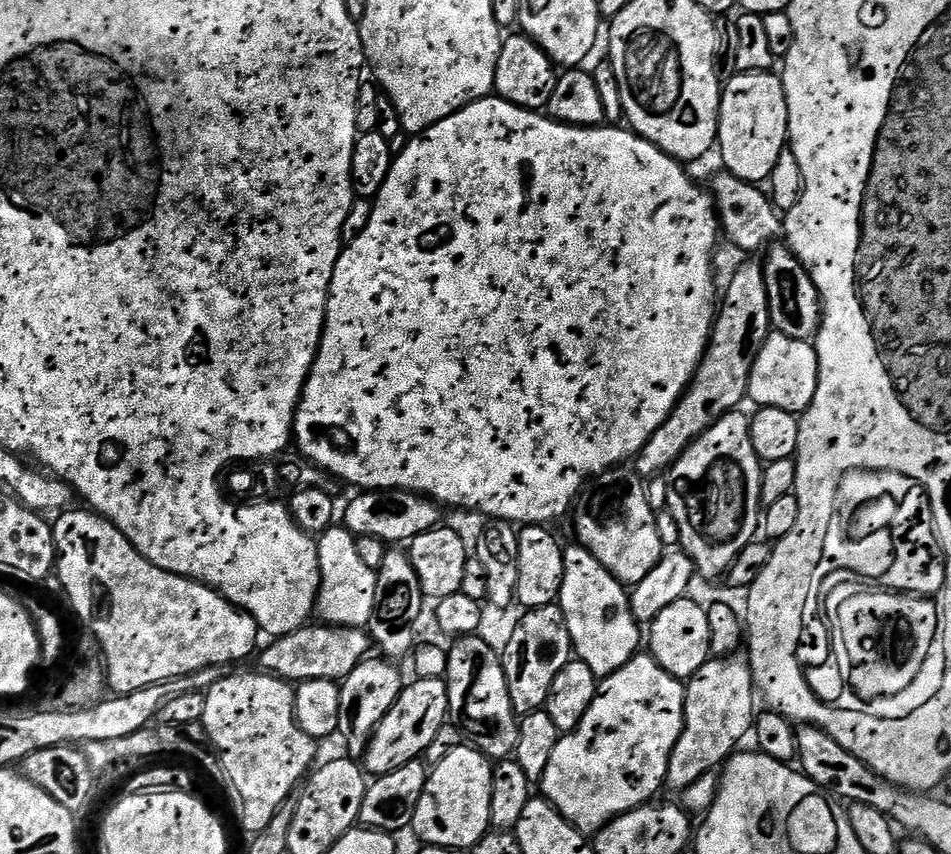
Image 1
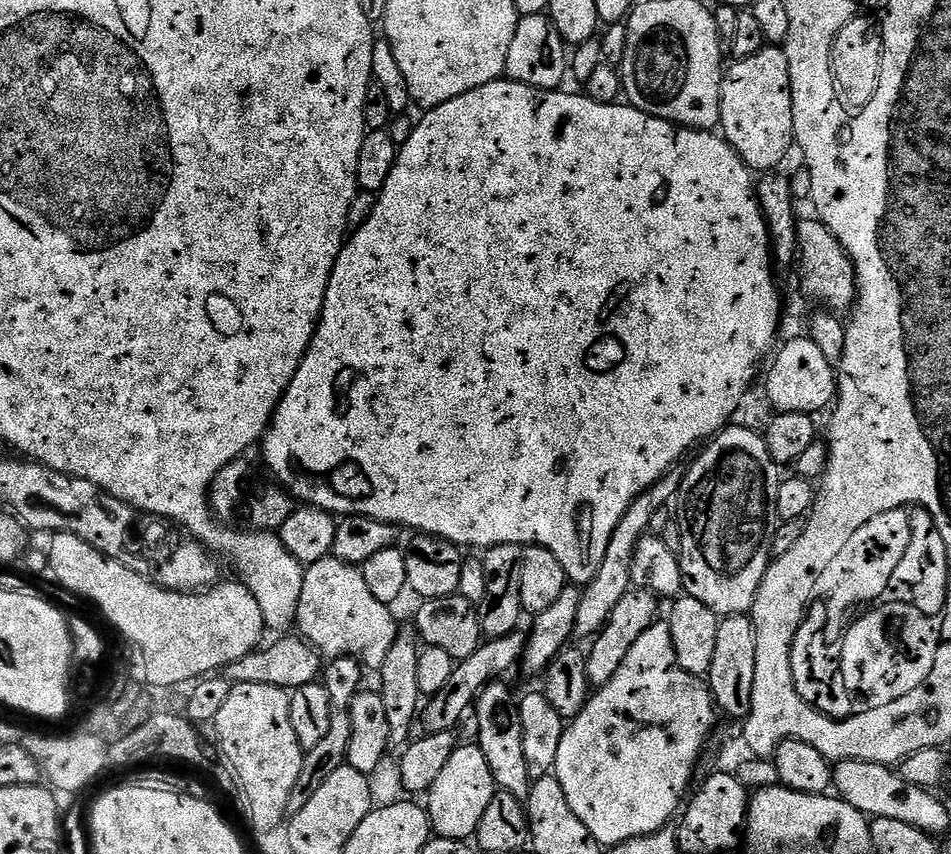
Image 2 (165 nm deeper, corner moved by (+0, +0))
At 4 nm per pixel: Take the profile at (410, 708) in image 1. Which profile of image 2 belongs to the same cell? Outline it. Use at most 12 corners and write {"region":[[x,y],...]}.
{"region":[[517,630],[459,661],[423,705],[425,733],[451,732],[524,654]]}

